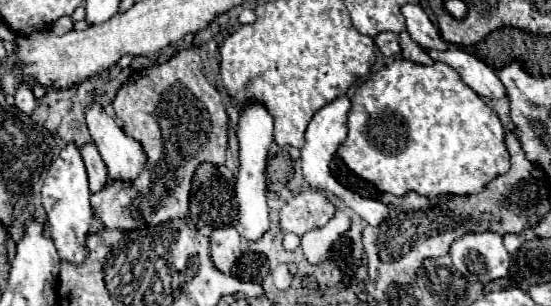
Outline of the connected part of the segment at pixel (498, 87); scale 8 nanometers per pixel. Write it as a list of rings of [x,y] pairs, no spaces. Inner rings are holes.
[[[461,48],[445,50],[445,52],[429,50],[429,56],[437,62],[445,62],[447,66],[455,68],[461,74],[461,80],[483,98],[497,100],[507,94],[503,82],[495,74],[495,70],[489,68],[485,62],[481,62],[477,56],[467,54]]]

